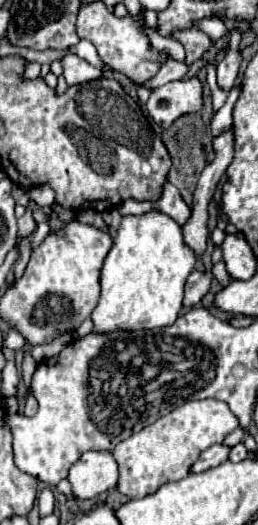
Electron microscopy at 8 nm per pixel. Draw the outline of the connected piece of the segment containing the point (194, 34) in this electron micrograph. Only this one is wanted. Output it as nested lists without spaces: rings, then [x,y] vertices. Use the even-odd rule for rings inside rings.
[[[194,28],[174,30],[172,38],[178,40],[184,46],[184,50],[186,50],[184,64],[186,66],[192,66],[196,60],[200,60],[202,54],[212,46],[212,40],[206,34],[202,34],[200,30],[194,30]]]

